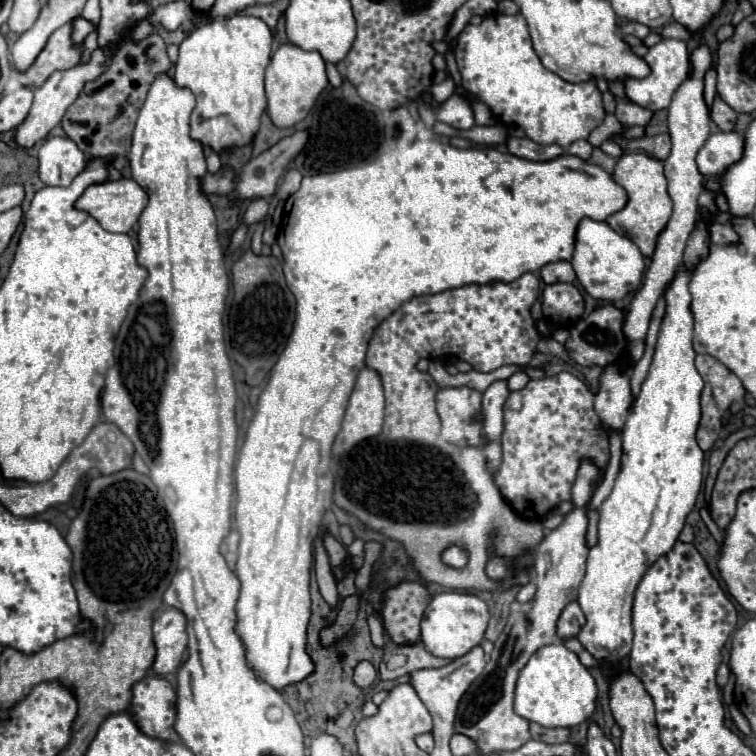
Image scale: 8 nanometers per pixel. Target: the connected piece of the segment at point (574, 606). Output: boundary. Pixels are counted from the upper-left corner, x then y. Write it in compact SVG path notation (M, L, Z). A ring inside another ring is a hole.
M570 602L564 610L562 610L562 614L560 614L560 618L558 618L558 636L562 638L562 640L568 640L568 638L576 638L578 636L578 632L580 632L580 628L584 626L584 614L582 614L582 608L580 608L580 604L578 602Z

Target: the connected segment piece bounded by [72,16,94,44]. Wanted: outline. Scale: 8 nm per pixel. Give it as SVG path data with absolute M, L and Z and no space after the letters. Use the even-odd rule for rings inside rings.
M80 16L80 18L76 18L76 20L74 20L74 34L72 34L74 42L76 42L76 44L84 42L84 38L92 32L92 28L94 28L94 26L92 26L88 20L84 20L82 16Z

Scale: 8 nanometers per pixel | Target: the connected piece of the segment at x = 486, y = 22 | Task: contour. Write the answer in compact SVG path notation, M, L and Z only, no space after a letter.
M494 12L494 14L488 14L478 26L468 24L456 40L456 62L462 74L462 88L466 90L468 96L474 96L476 100L490 106L492 114L500 122L524 128L526 136L538 144L558 144L562 148L568 148L572 142L588 138L588 134L606 116L602 106L602 94L596 86L596 80L572 84L542 66L538 54L532 48L528 24L522 14L508 16L508 14Z

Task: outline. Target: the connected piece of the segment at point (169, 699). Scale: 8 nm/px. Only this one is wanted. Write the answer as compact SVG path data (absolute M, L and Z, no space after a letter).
M146 676L134 686L130 710L136 724L148 736L180 742L174 730L176 722L176 692L164 678Z

